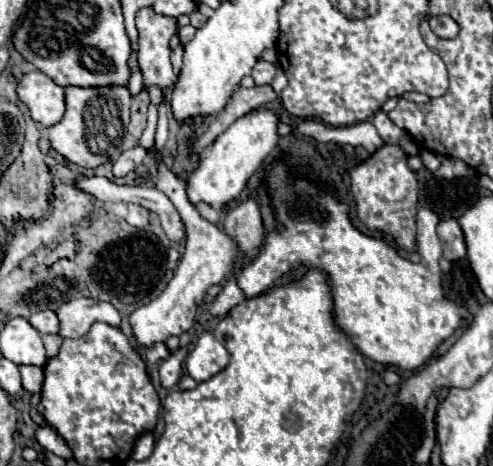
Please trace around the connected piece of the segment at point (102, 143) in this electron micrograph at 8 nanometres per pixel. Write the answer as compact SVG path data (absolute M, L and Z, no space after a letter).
M122 85L112 87L66 87L66 113L60 123L48 129L52 149L56 149L68 161L96 169L104 165L108 157L120 147L124 131L130 123L130 91Z

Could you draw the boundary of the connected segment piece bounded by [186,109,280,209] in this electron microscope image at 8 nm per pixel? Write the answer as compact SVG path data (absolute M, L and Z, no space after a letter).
M274 109L250 111L238 117L222 135L216 137L216 141L210 145L210 151L200 159L198 169L190 175L186 187L188 199L192 203L206 201L214 209L222 209L224 205L234 203L238 195L244 191L248 179L278 145L278 123L280 115Z

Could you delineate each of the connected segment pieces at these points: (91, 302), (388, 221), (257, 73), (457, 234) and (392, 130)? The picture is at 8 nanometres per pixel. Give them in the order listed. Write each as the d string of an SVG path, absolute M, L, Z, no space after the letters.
M80 297L64 303L58 311L60 319L60 335L78 339L84 337L96 321L108 323L112 327L120 327L120 313L108 301L98 301L90 297Z
M384 145L350 171L350 191L356 201L356 213L370 229L390 233L402 251L416 249L416 207L418 179L406 163L406 153L398 145Z
M258 59L258 63L254 65L254 71L252 71L252 77L254 77L256 85L268 85L268 83L272 83L274 75L276 75L276 65L268 63L264 59Z
M456 219L440 221L438 223L438 237L440 237L440 243L442 243L444 257L448 261L456 261L456 259L466 257L466 245L464 245L462 229L460 229Z
M378 111L372 117L372 123L378 131L378 135L384 139L384 143L402 143L402 129L398 129L384 111Z

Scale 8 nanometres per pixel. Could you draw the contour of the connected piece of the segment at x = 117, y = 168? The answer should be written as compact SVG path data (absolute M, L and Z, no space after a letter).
M134 147L134 149L122 151L120 157L114 163L114 177L124 177L124 175L136 171L136 167L142 165L144 157L146 157L146 151L142 147Z

